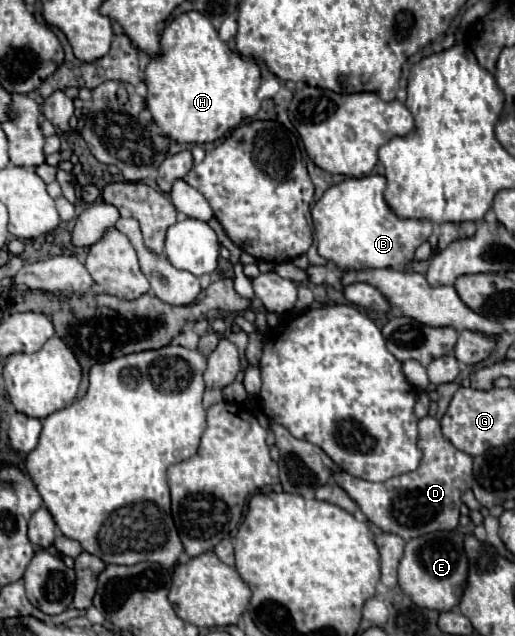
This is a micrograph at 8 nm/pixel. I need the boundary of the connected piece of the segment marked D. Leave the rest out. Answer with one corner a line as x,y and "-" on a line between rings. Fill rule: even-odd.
435,417
419,419
419,441
421,441
421,471
413,471
413,477
405,475
405,493
403,493
403,477
393,477
381,483
371,483
359,477
349,475
347,471
337,471
333,481
359,505
359,511
367,521
377,525
379,529
399,535
409,541
419,535
427,535
433,531
451,531
459,525
459,507
461,495
471,489
473,483
473,459
455,449
441,433
441,425

